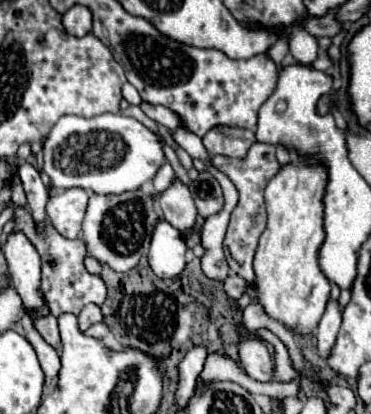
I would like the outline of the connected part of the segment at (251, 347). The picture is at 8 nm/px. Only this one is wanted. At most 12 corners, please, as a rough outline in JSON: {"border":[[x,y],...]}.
{"border":[[259,338],[241,340],[239,356],[253,380],[271,382],[273,360]]}

